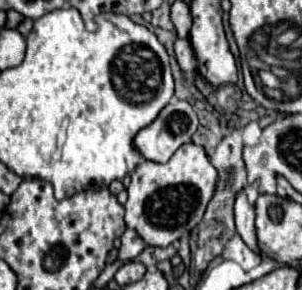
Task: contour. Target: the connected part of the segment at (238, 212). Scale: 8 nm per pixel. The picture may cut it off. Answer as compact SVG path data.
M241 189L241 193L237 193L237 197L235 197L235 225L237 225L237 233L241 235L245 245L251 251L259 253L255 227L253 227L253 207L249 205L249 201L245 197L245 189Z

